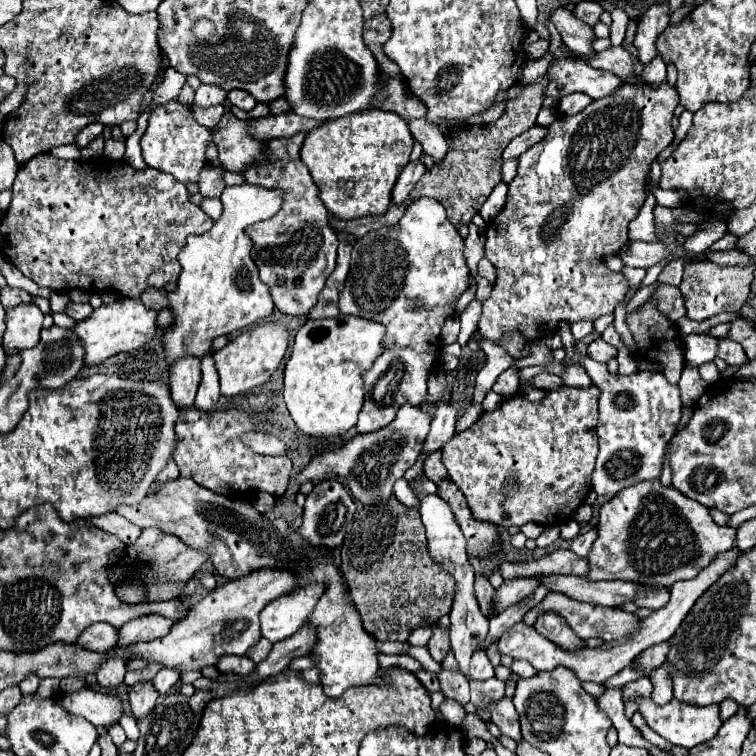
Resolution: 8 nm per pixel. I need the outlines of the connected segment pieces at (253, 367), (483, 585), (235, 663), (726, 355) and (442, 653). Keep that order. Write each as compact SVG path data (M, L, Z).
M260 322L254 328L250 328L248 334L240 334L232 342L228 342L228 346L214 350L212 358L218 370L222 396L232 398L268 382L270 376L276 372L278 364L282 362L286 348L288 348L286 326L282 326L280 322Z
M476 574L476 584L474 584L474 588L476 588L476 598L478 598L478 604L480 604L480 608L482 608L482 614L488 614L488 604L490 604L490 600L492 600L492 596L494 596L494 588L492 588L492 584L488 582L488 576Z
M224 656L220 658L220 664L216 666L222 674L238 674L238 676L246 676L252 674L256 664L246 658L246 656Z
M730 338L718 340L718 358L722 358L730 366L742 366L744 362L748 362L744 348Z
M432 624L430 628L432 628L432 638L430 638L430 642L428 642L428 650L430 650L432 658L434 658L438 664L442 664L442 660L444 660L444 658L448 656L448 652L450 652L448 632L446 632L444 628L436 626L436 624Z

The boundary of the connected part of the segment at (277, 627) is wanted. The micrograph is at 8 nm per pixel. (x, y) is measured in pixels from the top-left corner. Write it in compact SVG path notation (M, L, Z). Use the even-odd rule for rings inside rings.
M310 584L296 590L294 594L284 594L266 604L264 612L260 612L262 636L270 642L278 642L292 636L298 628L304 626L320 596L322 584Z

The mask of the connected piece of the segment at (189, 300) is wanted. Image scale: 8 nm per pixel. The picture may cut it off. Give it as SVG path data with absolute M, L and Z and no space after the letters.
M250 184L226 186L220 200L224 204L220 220L214 222L210 232L190 236L178 256L182 274L176 292L168 294L172 324L162 336L168 366L186 356L204 358L212 352L212 340L216 336L248 328L258 320L270 318L274 312L270 290L260 282L258 268L250 258L252 240L244 234L244 228L268 220L280 210L280 190L256 188Z

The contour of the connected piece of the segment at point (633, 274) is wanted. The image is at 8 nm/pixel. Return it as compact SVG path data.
M624 266L622 272L624 272L624 276L626 276L626 280L628 280L628 284L632 288L638 286L642 282L642 278L646 276L646 270L644 268L628 268L628 266Z

